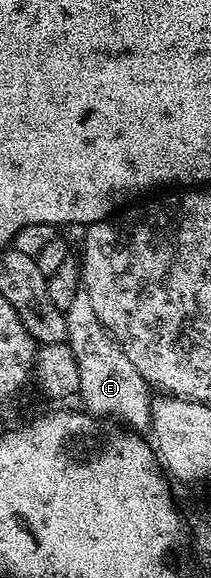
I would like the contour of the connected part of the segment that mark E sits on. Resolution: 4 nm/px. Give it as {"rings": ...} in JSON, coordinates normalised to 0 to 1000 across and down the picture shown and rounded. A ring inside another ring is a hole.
{"rings":[[[398,505],[370,507],[341,519],[341,529],[308,540],[313,590],[341,616],[355,618],[374,640],[365,680],[431,718],[507,716],[521,723],[564,723],[578,730],[635,737],[640,746],[673,747],[716,735],[711,701],[720,694],[716,670],[626,637],[607,616],[559,600],[536,581],[493,569],[436,533],[436,519]]]}

